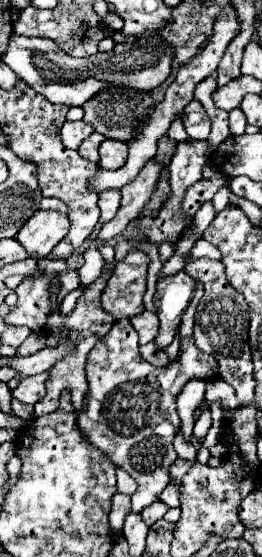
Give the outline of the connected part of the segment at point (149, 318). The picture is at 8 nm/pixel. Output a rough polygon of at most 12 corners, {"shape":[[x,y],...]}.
{"shape":[[146,310],[130,322],[138,330],[140,344],[158,334],[156,312]]}

